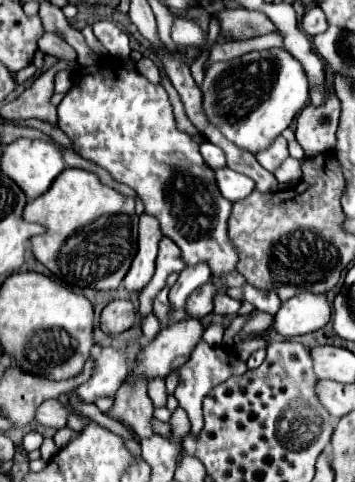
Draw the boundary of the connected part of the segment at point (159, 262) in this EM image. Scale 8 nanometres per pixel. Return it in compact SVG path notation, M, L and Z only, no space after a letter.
M162 237L158 259L156 259L156 273L154 273L152 281L140 293L140 315L142 317L146 317L152 311L152 299L164 287L168 275L180 273L184 267L186 265L182 263L182 255L180 255L178 245L174 241L170 241L168 237Z

